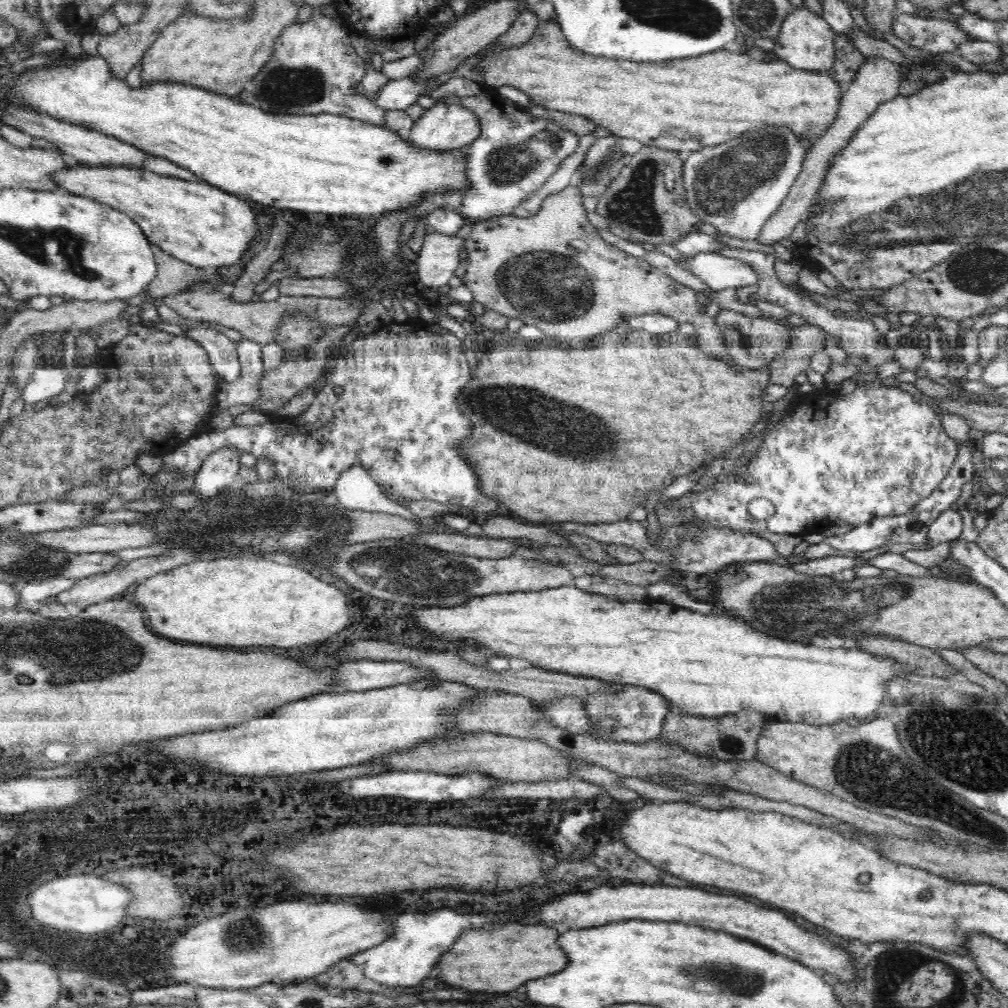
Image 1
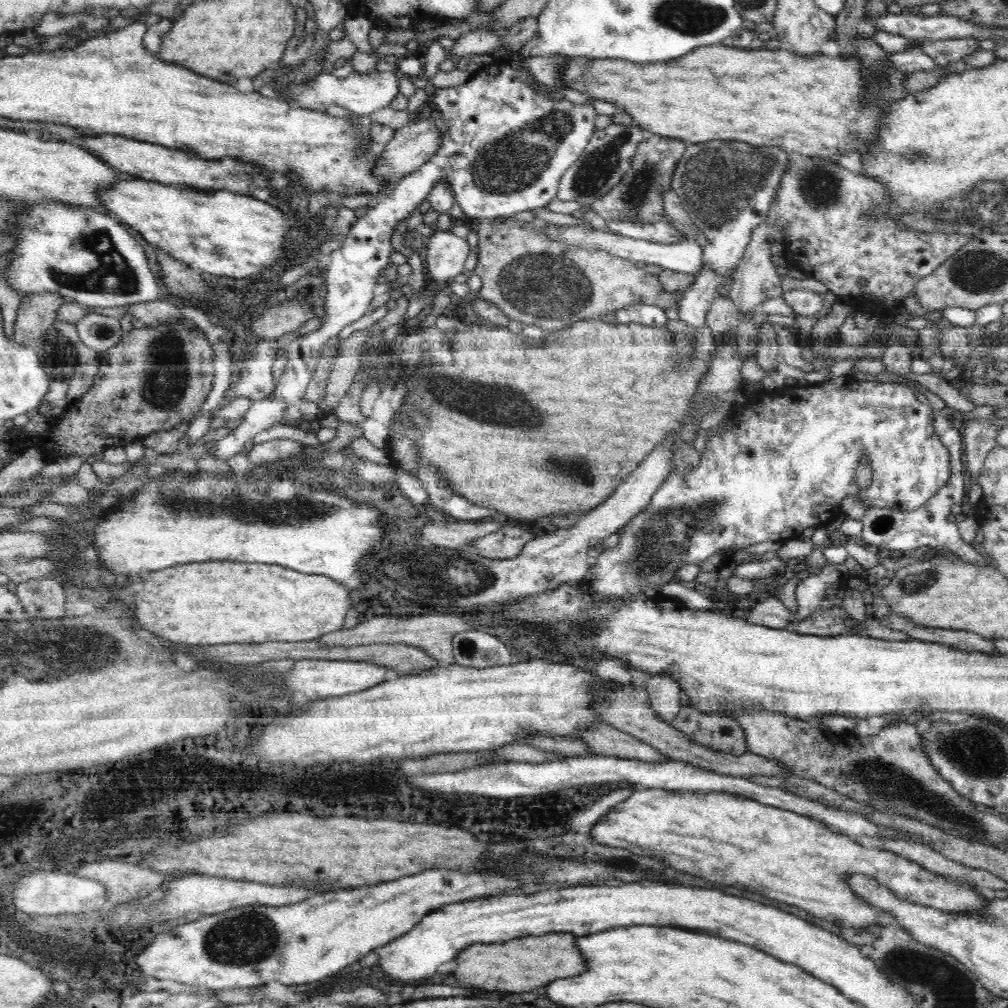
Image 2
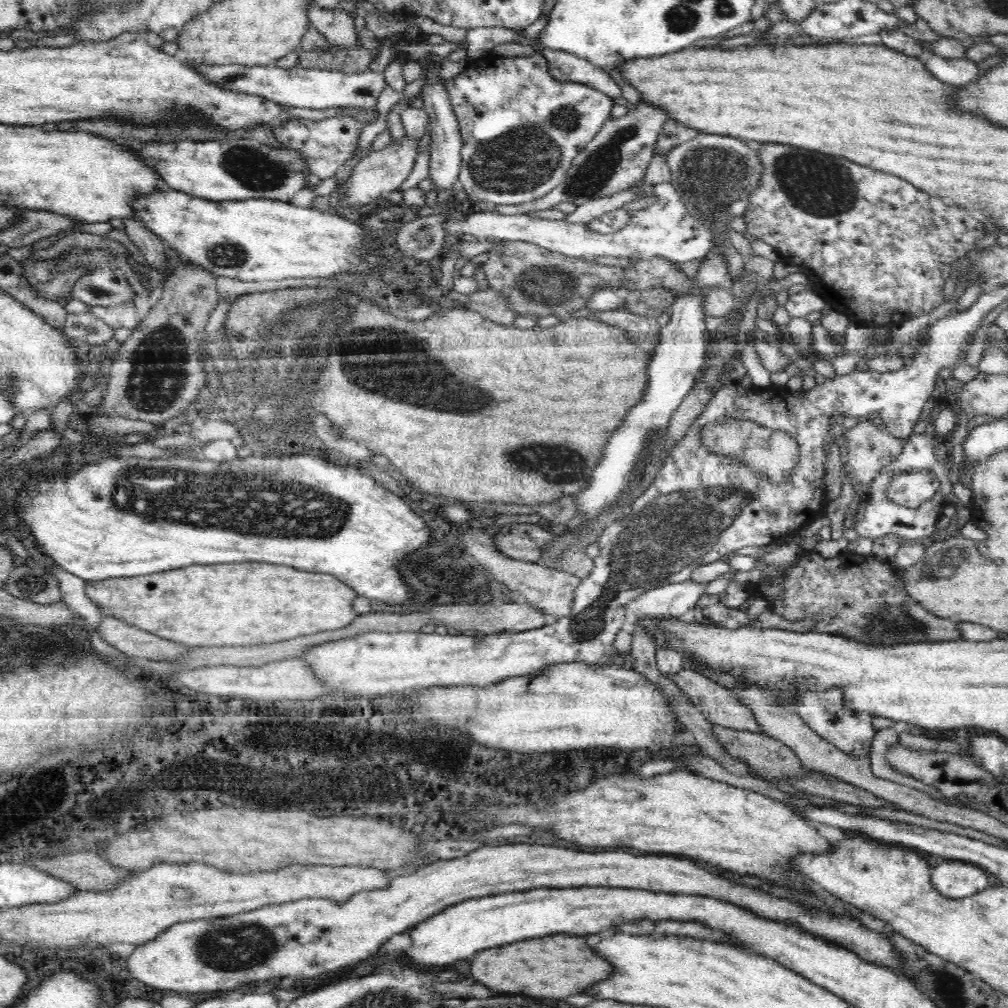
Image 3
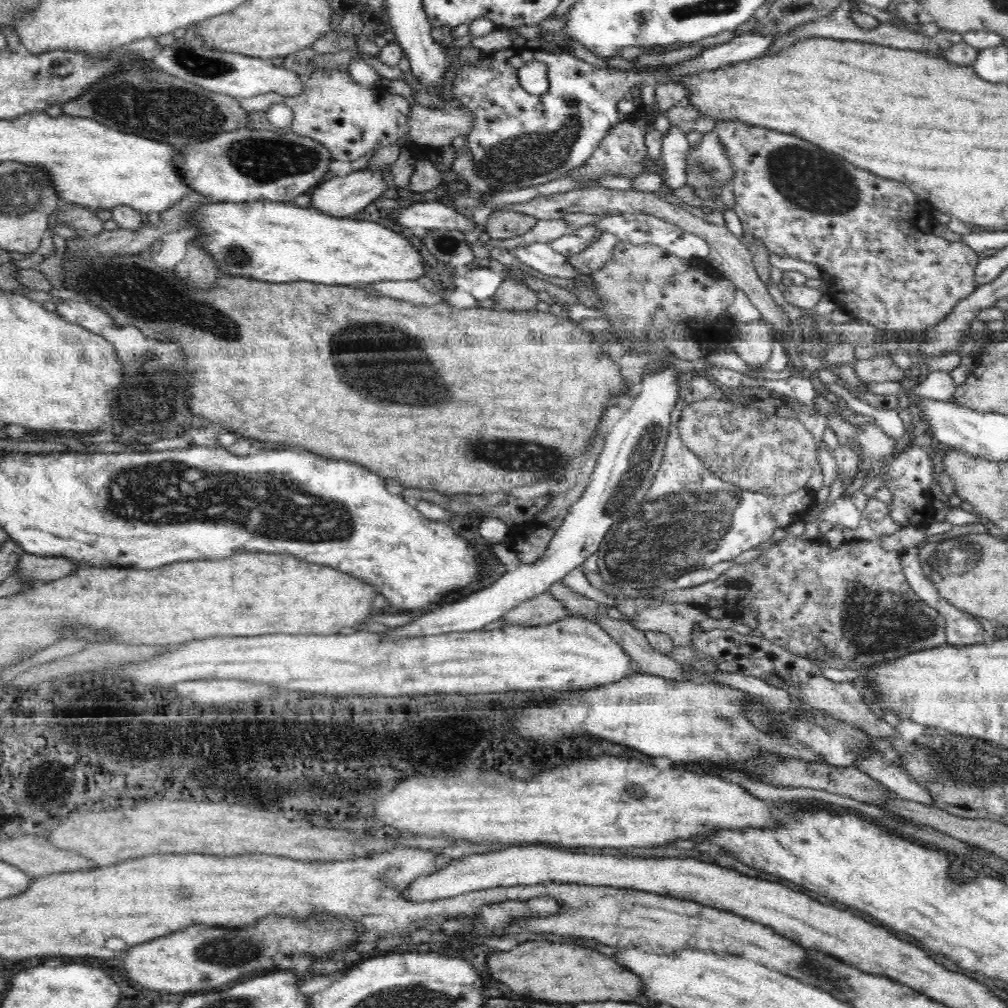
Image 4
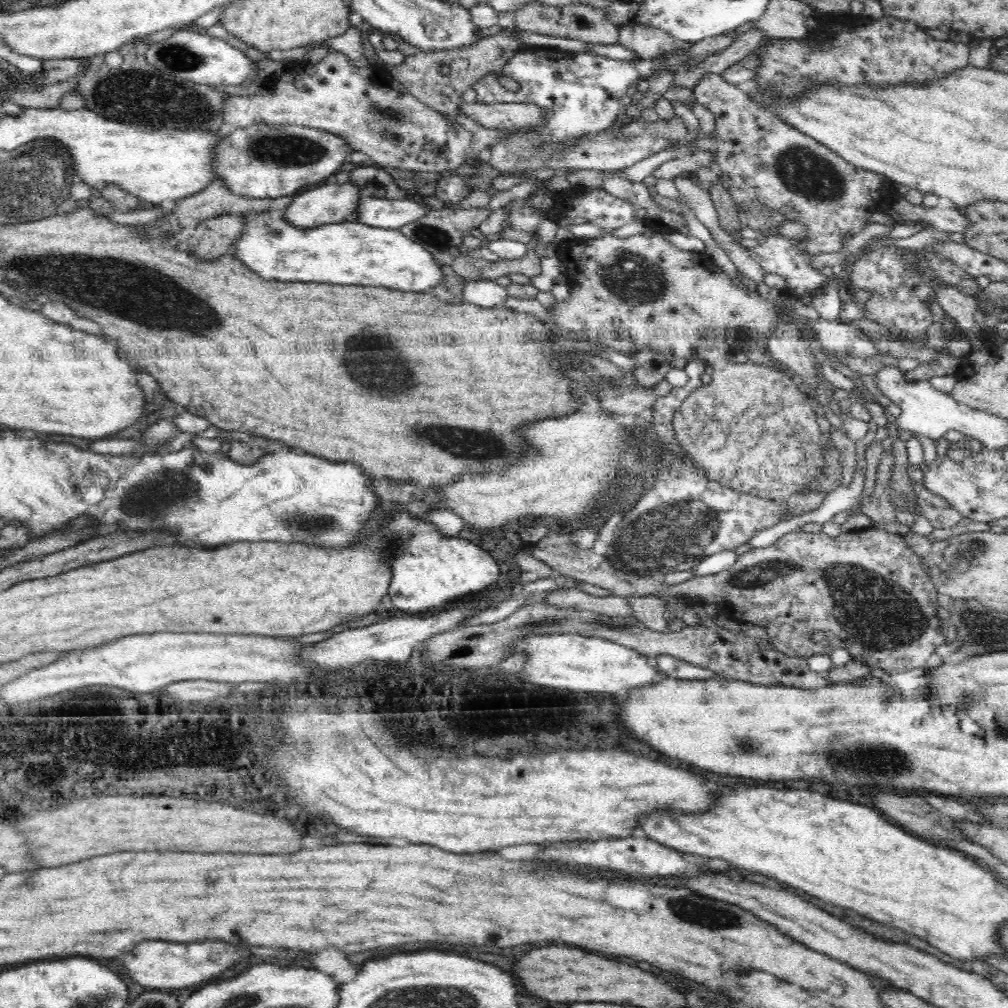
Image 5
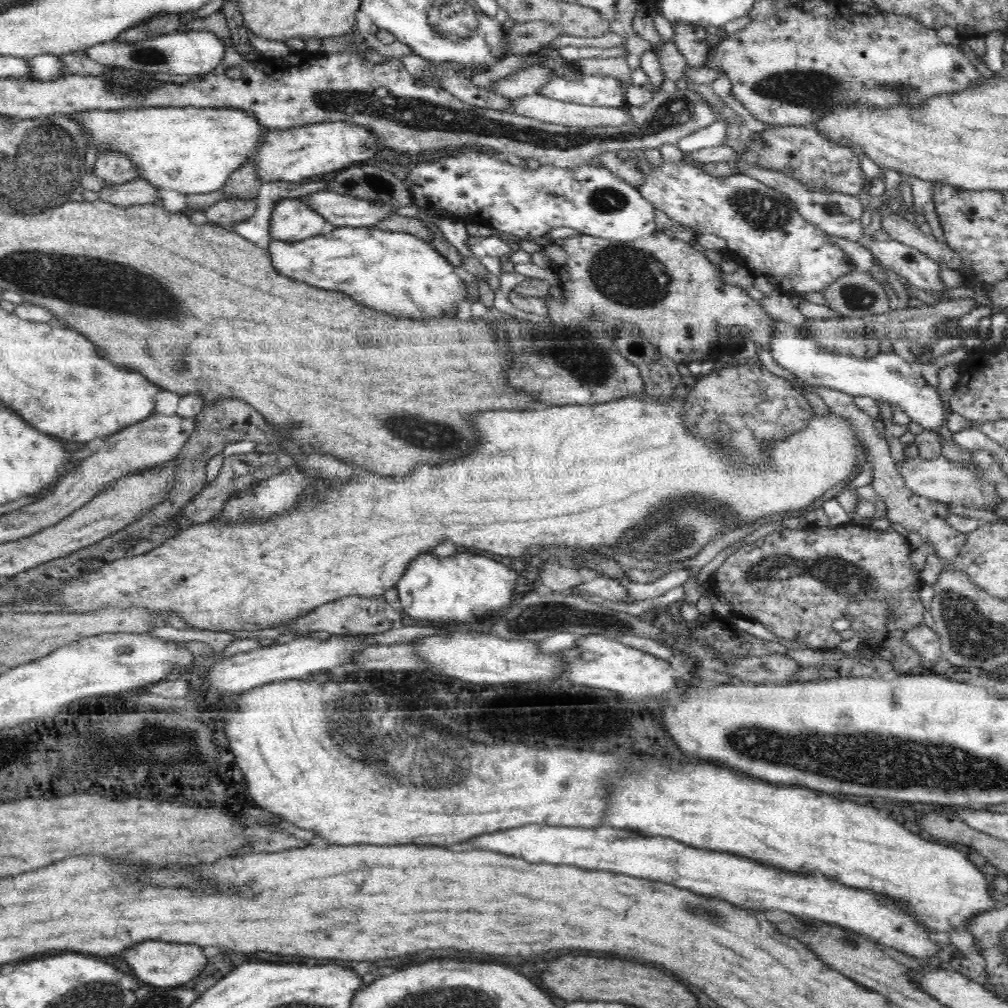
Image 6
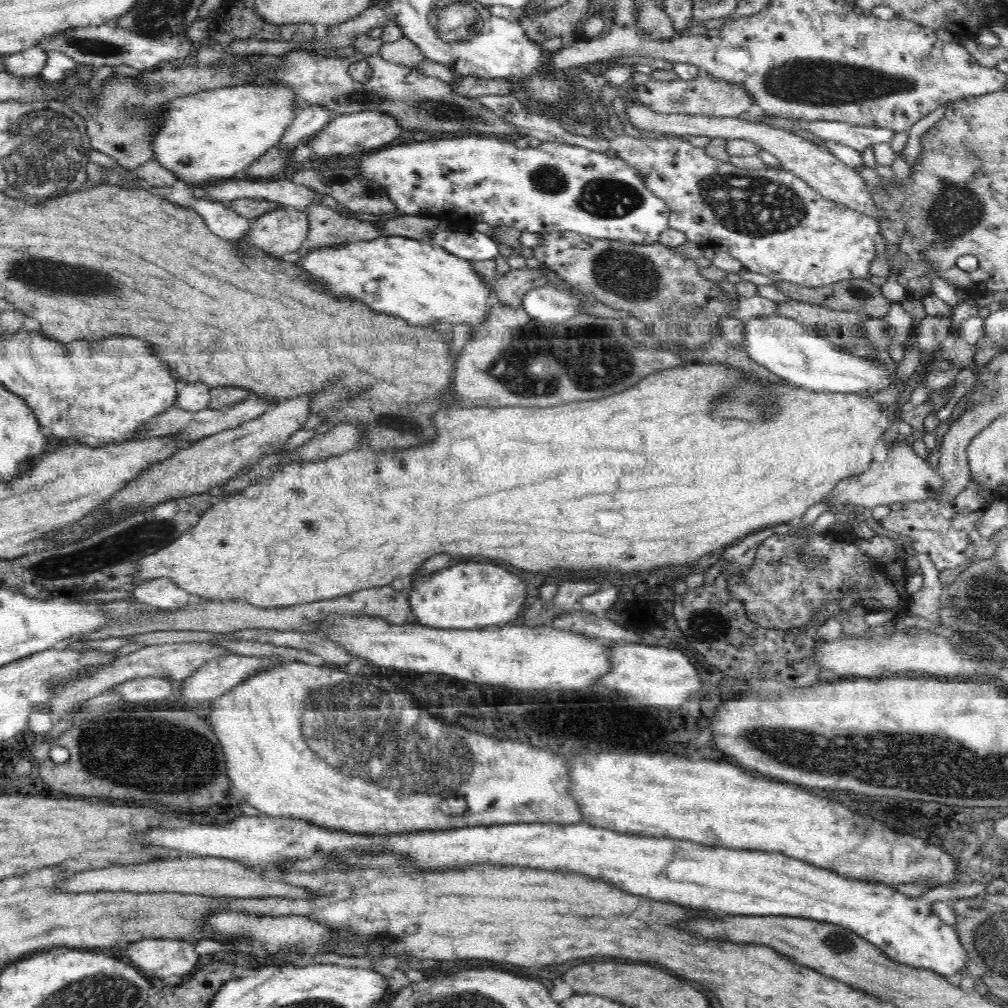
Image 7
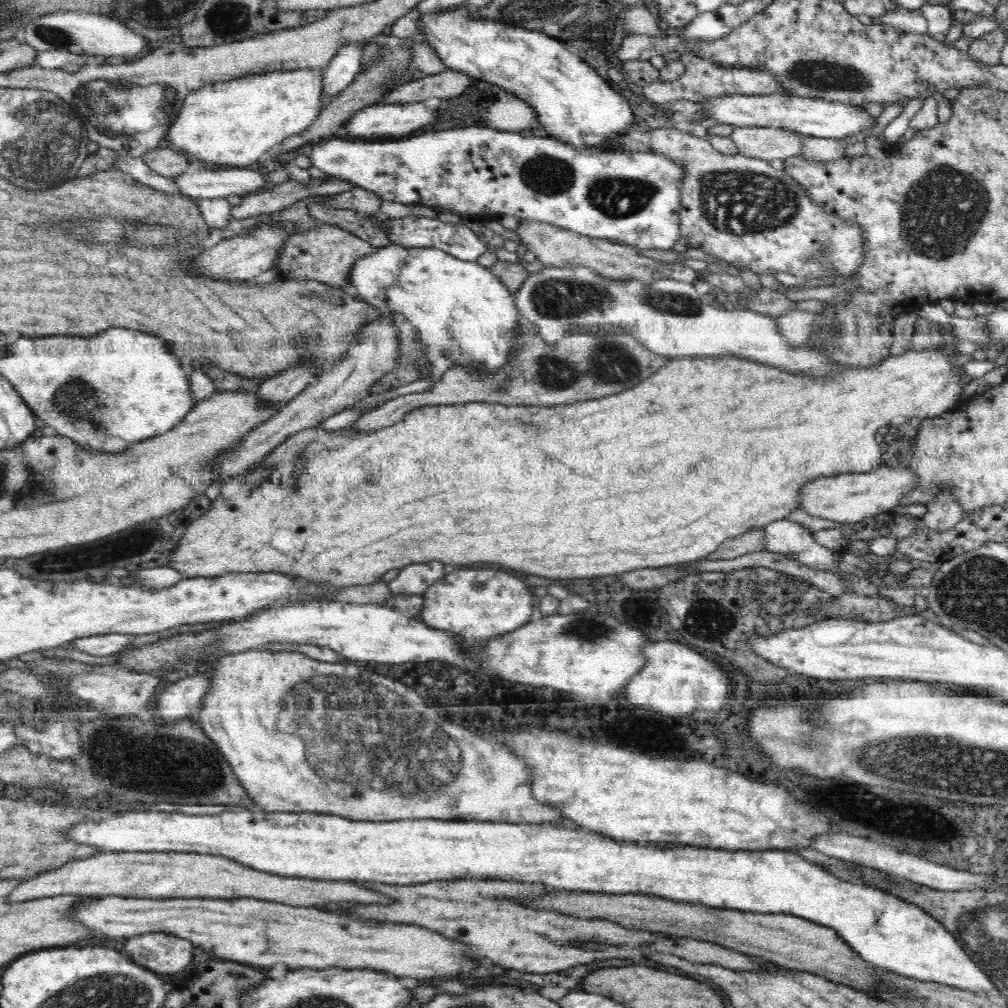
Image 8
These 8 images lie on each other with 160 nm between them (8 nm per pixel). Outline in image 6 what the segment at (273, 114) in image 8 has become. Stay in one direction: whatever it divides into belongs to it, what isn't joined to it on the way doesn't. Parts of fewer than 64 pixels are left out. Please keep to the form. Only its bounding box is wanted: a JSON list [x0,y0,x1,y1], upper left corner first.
[80,106,262,194]

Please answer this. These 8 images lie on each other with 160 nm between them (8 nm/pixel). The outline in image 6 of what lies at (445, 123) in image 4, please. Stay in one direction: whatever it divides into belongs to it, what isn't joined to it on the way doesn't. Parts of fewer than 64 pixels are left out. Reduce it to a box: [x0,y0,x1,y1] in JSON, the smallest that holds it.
[511,93,635,128]

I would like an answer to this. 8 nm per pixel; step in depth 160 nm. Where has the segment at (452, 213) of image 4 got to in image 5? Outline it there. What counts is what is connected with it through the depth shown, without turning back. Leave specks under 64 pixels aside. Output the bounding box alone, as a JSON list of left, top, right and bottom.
[352,197,430,230]

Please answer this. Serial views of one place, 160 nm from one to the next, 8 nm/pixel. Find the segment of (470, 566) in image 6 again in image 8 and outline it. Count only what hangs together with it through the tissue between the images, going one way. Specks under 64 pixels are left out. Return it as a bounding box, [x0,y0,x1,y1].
[418,568,536,655]

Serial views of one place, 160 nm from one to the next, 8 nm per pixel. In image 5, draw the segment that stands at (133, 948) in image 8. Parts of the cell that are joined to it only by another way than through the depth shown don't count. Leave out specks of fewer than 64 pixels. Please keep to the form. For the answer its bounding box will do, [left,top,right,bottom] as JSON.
[124,942,250,990]

